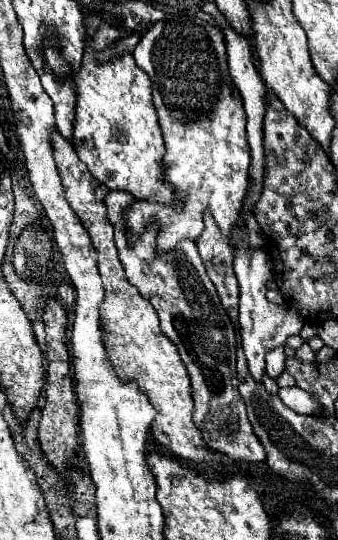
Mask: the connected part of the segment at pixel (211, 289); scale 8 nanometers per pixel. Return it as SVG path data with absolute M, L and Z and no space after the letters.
M115 190L107 194L105 204L107 216L115 226L115 244L119 248L119 260L125 268L127 280L137 286L139 292L153 304L159 314L163 334L177 344L181 360L187 366L195 400L195 424L203 432L207 446L239 462L253 464L265 460L263 446L251 432L251 422L237 390L235 330L227 312L221 306L213 282L205 274L205 266L201 262L195 242L183 240L177 250L159 256L159 252L155 250L157 226L149 224L147 232L133 246L127 246L121 212L129 204L133 204L133 196Z

